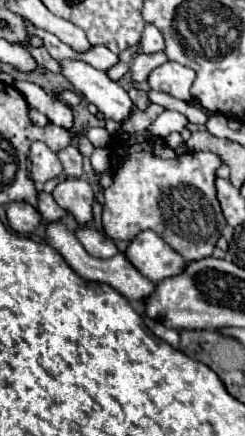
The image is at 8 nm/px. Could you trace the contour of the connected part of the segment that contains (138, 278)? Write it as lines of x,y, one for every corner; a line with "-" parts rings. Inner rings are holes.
48,222
48,224
46,224
46,240
48,240
48,244
50,244
56,252
62,254
62,258
70,264
70,268
72,268
76,274
80,274
84,280
110,284
112,288
116,288
118,292
122,292
122,294
124,294
128,300
132,300
132,302
142,302
142,298
146,298
146,296
154,290
154,282
150,282
148,278
144,278
144,276
124,258
124,254
116,254
116,256
106,258
106,260
90,256
90,254
82,248
82,244
76,240
76,236
74,236
62,222

